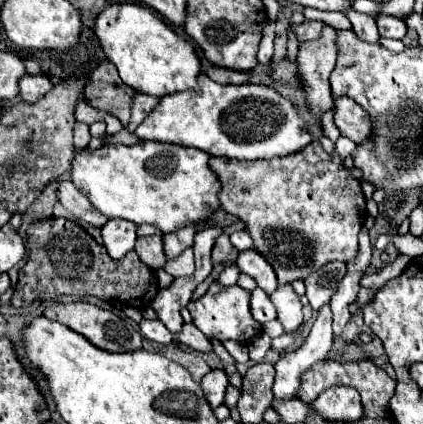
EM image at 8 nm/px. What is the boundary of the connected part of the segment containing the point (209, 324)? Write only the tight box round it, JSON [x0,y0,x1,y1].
[187,281,261,341]

